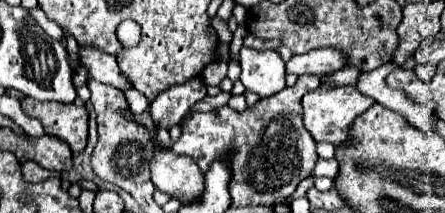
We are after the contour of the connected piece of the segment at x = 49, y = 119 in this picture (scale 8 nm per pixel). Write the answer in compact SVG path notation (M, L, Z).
M34 98L20 100L22 110L38 118L48 136L64 140L74 154L86 148L88 140L88 112L82 104L62 104L62 102L38 102Z

